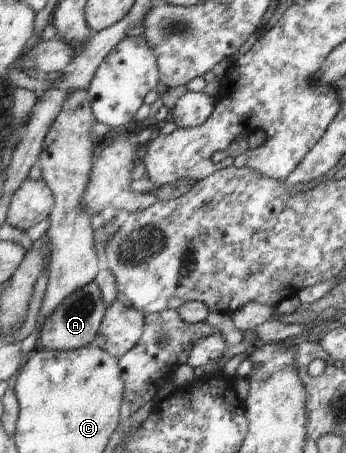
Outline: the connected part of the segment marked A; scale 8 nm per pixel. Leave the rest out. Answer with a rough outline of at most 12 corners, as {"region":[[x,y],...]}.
{"region":[[95,282],[74,291],[41,329],[44,349],[92,346],[107,312]]}

